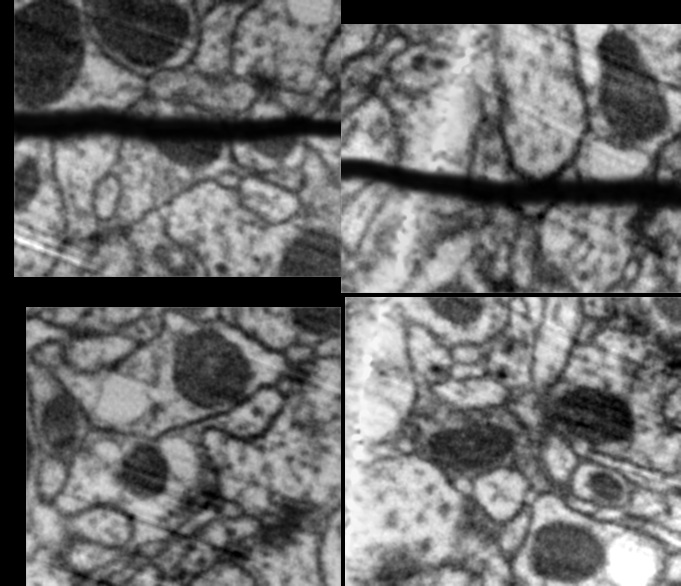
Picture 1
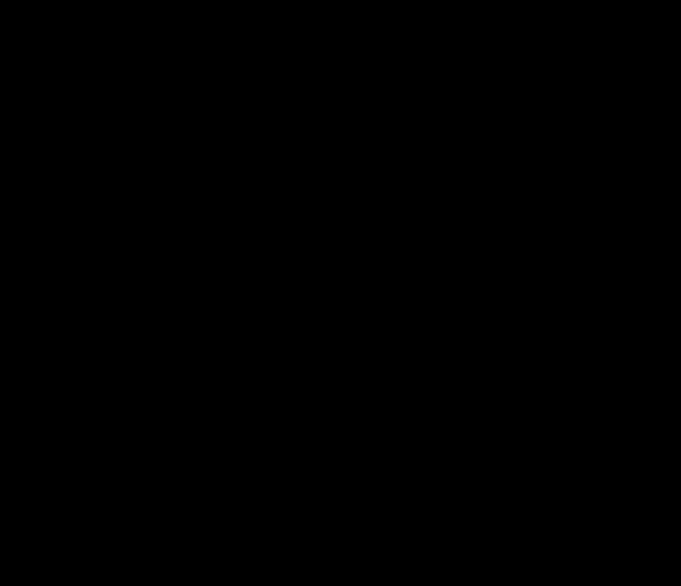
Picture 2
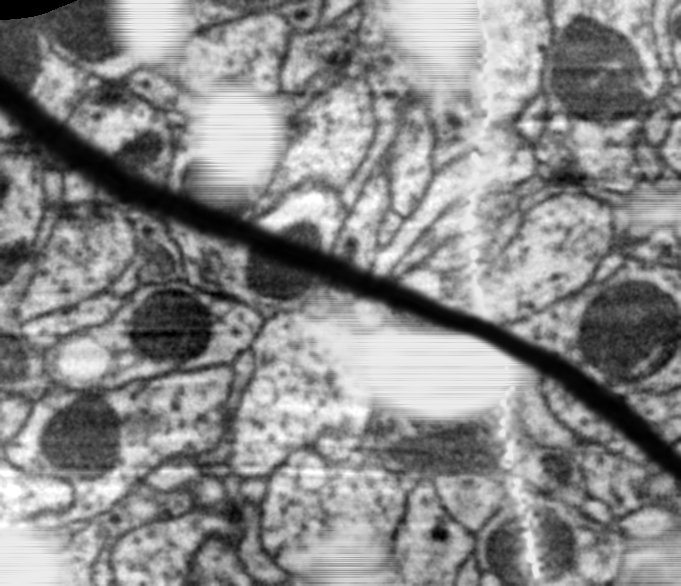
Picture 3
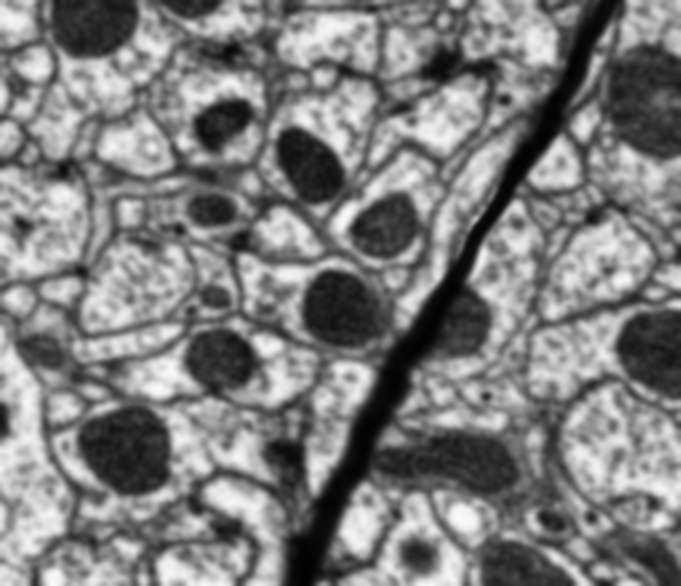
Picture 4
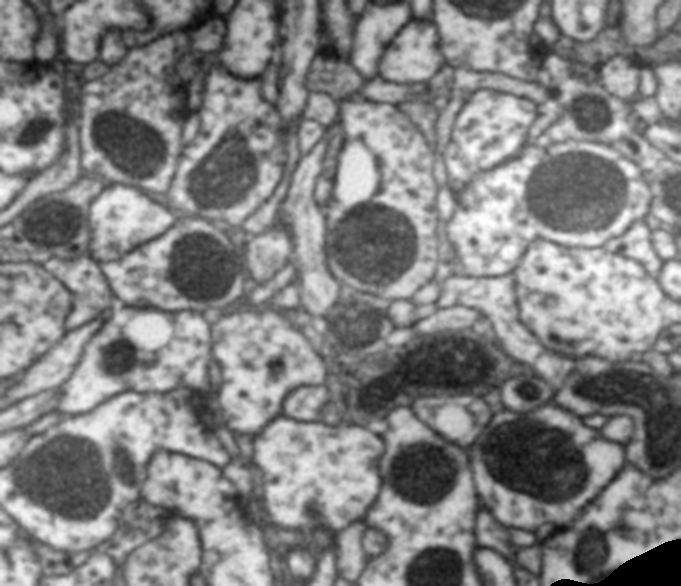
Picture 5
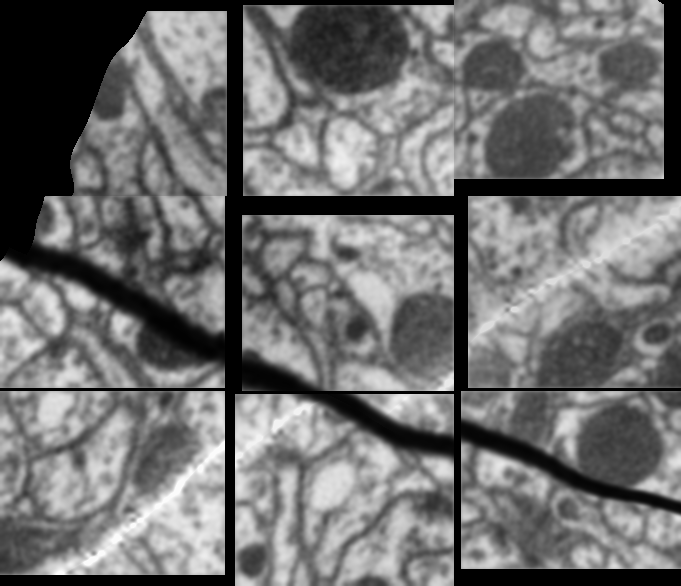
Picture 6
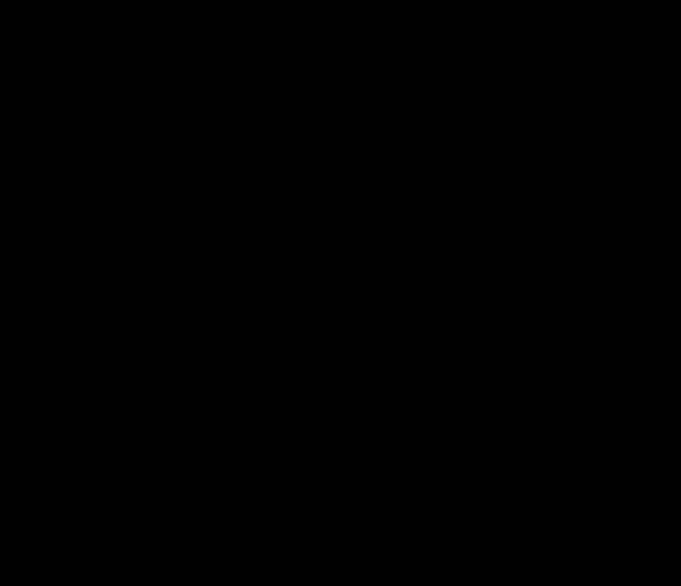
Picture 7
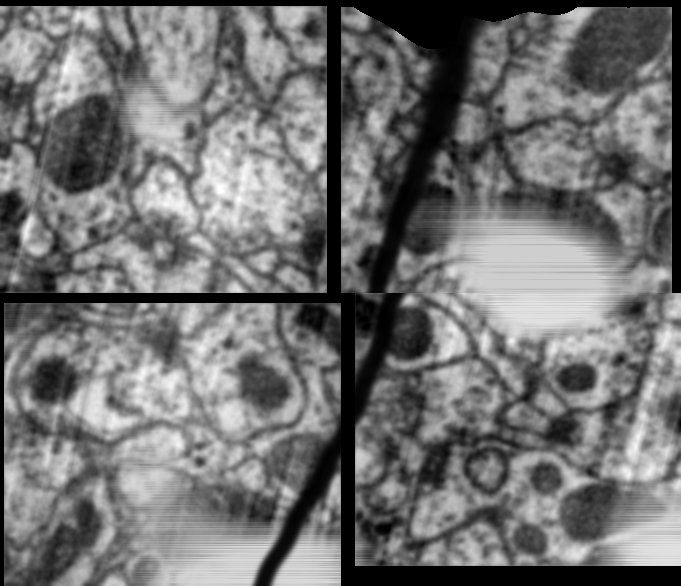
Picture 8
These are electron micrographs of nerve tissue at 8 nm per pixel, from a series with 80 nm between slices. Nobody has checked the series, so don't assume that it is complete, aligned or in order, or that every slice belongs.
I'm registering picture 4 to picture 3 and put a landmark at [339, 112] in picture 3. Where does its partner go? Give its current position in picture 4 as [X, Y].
[442, 105]

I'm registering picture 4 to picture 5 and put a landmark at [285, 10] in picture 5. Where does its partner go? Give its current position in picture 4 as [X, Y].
[509, 99]

